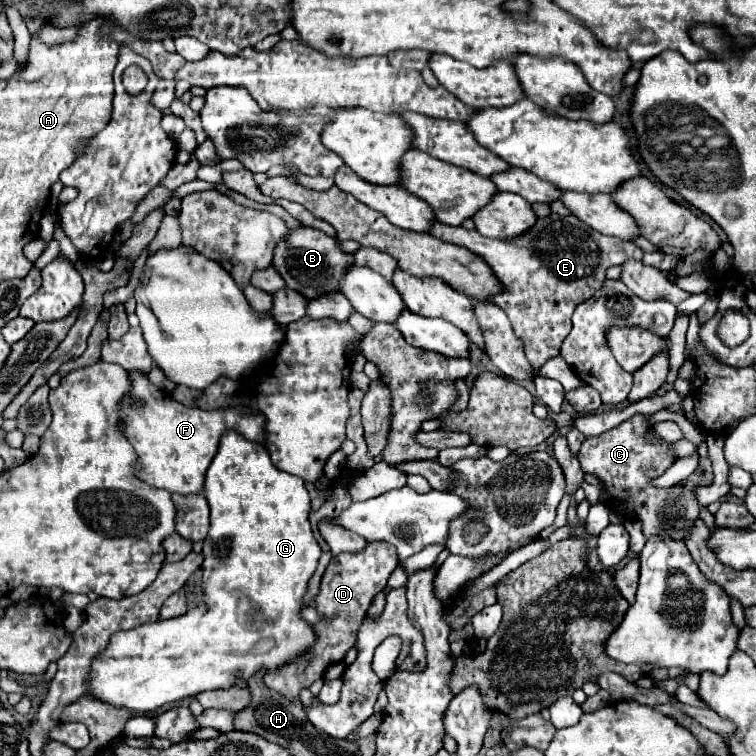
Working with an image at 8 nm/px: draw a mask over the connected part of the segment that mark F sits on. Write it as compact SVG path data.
M139 370L129 372L131 392L121 398L119 430L137 452L135 476L155 488L177 494L195 494L203 490L205 472L217 454L217 442L227 430L241 432L247 440L265 442L263 418L259 414L243 414L243 408L225 410L199 410L183 406L167 392L159 390Z

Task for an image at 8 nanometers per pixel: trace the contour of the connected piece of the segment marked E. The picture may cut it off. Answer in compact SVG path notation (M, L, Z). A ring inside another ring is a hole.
M549 214L547 218L539 218L537 224L527 230L523 236L519 238L511 238L511 240L497 240L497 238L483 238L477 230L465 230L463 226L447 226L437 222L431 230L431 234L439 240L463 246L475 254L479 254L497 274L497 278L503 284L503 292L495 296L495 304L499 308L505 310L505 314L509 316L515 336L523 340L525 344L525 354L527 360L531 362L533 368L541 368L547 360L559 356L561 344L567 338L567 334L571 332L571 316L577 308L577 304L585 302L587 298L593 298L595 292L603 286L605 282L605 272L609 266L621 266L621 262L627 260L641 260L643 258L643 250L631 242L623 242L619 238L611 238L611 236L603 236L595 230L591 230L591 226L587 226L585 222L581 222L575 216L559 216L559 214Z

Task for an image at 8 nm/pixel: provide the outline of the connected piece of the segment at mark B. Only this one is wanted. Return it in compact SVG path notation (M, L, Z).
M301 226L289 234L285 242L281 242L275 248L273 266L283 276L287 286L299 294L303 294L307 300L319 298L329 292L339 292L339 282L347 270L347 266L353 266L351 254L343 252L339 242L331 236L327 236L321 230Z

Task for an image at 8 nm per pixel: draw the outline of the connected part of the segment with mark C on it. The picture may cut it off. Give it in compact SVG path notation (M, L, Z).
M635 414L617 428L601 436L587 438L579 450L581 468L603 482L607 508L611 506L611 510L623 516L623 520L639 520L645 526L645 538L651 538L651 534L671 534L671 538L685 542L687 530L695 520L699 520L701 504L693 486L677 484L671 488L659 488L651 484L653 478L661 476L675 462L675 454L671 444L661 442L661 438L657 442L649 442L647 432L653 432L649 416Z

